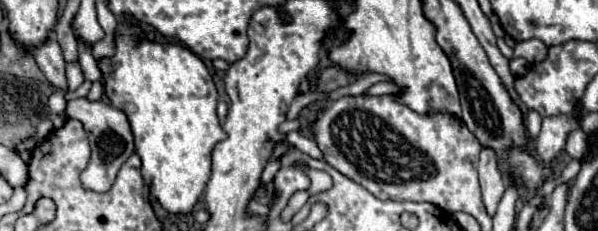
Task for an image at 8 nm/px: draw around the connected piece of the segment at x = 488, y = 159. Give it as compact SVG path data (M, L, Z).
M481 148L479 156L479 182L483 190L483 202L489 214L495 214L497 204L505 192L505 180L499 170L499 158L495 158L495 150Z

